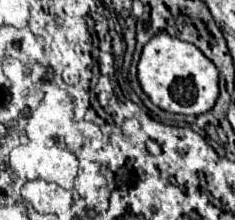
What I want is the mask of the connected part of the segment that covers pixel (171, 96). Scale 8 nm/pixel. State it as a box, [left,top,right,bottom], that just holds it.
[137,33,219,115]

